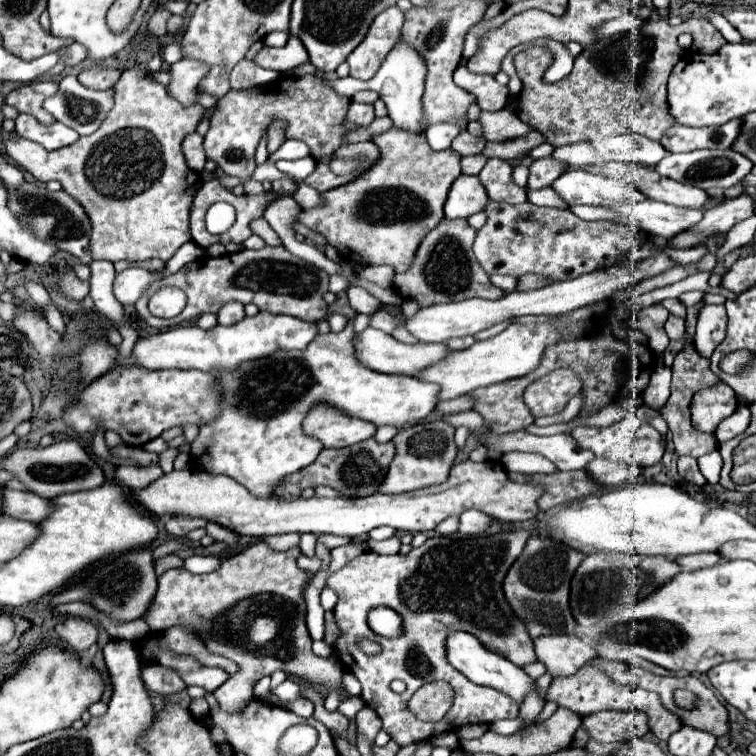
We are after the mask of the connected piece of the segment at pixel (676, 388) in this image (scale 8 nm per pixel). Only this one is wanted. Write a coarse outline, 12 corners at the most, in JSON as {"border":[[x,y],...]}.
{"border":[[685,346],[673,362],[665,418],[675,452],[699,458],[717,448],[691,426],[695,392],[719,382],[709,360]]}

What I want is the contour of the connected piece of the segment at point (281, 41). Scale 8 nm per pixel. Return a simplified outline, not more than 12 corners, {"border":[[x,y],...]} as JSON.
{"border":[[271,32],[265,46],[285,46],[289,32]]}

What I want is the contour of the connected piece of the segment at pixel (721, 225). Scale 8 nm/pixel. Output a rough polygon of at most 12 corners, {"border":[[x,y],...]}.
{"border":[[749,194],[723,200],[705,212],[691,234],[673,238],[675,248],[705,244],[753,216]]}

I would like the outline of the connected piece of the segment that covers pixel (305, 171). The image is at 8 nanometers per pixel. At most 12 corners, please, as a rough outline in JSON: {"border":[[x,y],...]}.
{"border":[[313,158],[295,162],[279,160],[276,167],[295,180],[307,178],[315,170]]}

